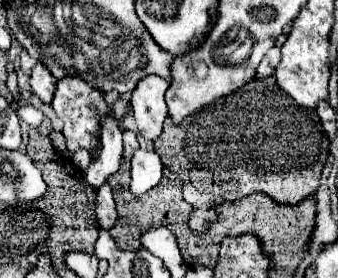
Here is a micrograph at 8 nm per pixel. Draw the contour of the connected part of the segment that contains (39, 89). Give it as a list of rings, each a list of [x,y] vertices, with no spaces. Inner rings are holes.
[[[42,63],[34,65],[32,75],[30,75],[30,85],[32,85],[34,95],[40,97],[44,103],[52,101],[54,91],[56,91],[56,79],[50,75],[50,71]]]

